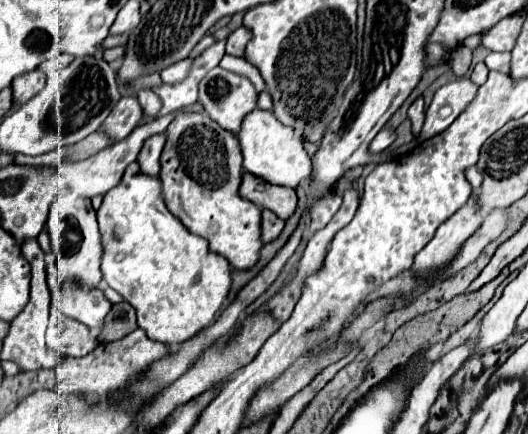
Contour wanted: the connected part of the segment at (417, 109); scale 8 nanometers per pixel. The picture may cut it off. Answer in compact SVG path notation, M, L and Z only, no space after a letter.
M418 97L410 105L408 117L412 119L412 131L414 131L414 135L418 135L420 133L420 127L422 127L422 121L424 121L424 97Z

